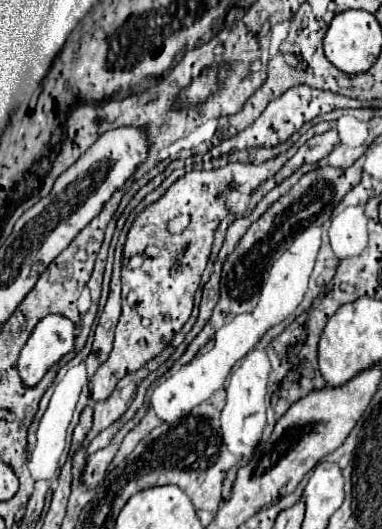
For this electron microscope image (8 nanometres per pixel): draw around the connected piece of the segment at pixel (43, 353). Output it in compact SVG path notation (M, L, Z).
M51 314L45 316L29 336L27 344L23 346L17 362L17 372L27 388L35 388L45 372L61 360L67 352L73 350L75 336L73 336L73 322L65 316Z

